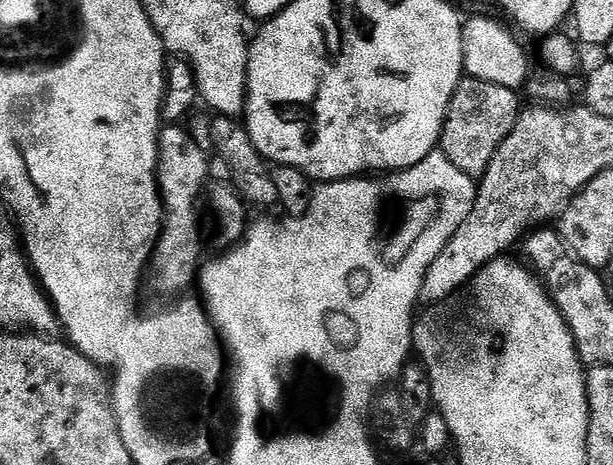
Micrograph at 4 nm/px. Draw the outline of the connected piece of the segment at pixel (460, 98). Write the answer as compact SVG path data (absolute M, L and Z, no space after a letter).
M463 78L460 81L457 90L448 102L440 141L440 150L448 158L448 162L456 166L456 170L464 170L464 174L475 178L481 178L486 173L488 162L492 162L496 150L500 150L500 142L504 142L504 138L512 134L512 126L516 126L520 111L518 96L519 93L508 86L492 86L492 82L480 82L469 78Z

